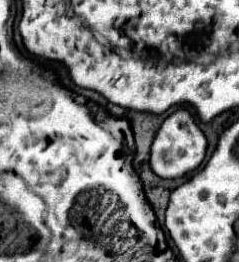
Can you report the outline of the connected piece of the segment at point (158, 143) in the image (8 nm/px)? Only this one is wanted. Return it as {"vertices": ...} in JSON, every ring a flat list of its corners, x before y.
{"vertices":[[177,110,157,130,151,146,149,166,159,178,181,178,187,172,193,172,205,160,205,152,207,152,207,140,199,130,199,126,195,124,193,116,189,114,189,110]]}

